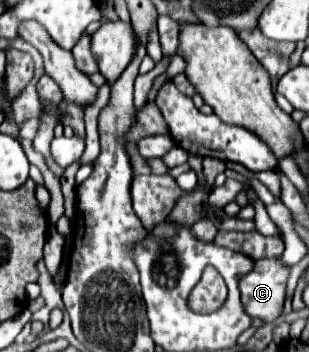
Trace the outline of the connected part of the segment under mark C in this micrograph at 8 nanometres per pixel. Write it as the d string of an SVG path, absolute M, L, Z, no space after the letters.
M272 257L272 259L260 259L254 261L254 269L240 279L240 299L244 305L244 311L250 317L260 317L266 323L274 321L284 305L284 295L286 295L286 283L290 277L290 267L282 263L282 257Z

